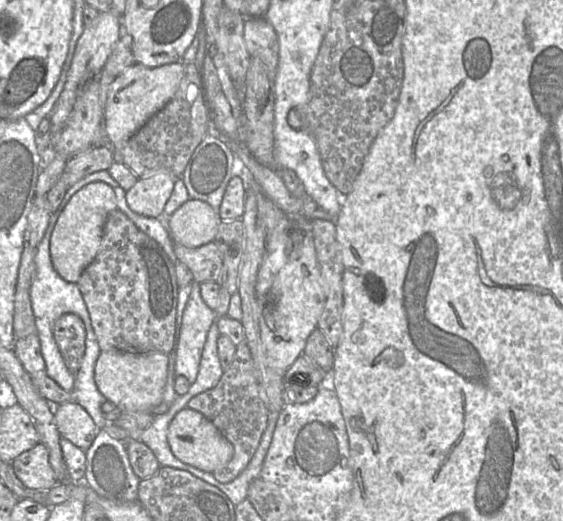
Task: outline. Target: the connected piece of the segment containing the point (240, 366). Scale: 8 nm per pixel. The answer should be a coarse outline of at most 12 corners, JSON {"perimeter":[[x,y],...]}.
{"perimeter":[[246,341],[218,384],[193,397],[232,444],[213,475],[233,481],[250,462],[269,411]]}

